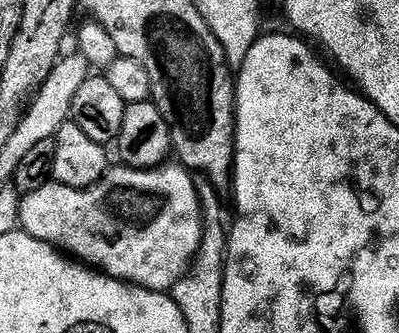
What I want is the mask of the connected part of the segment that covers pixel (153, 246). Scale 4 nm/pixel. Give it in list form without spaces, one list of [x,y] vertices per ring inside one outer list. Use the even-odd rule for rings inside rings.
[[[121,162],[115,163],[115,165],[115,168],[114,165],[107,167],[100,179],[94,184],[89,184],[83,188],[73,188],[67,184],[47,182],[41,184],[36,190],[25,193],[18,202],[18,224],[21,231],[27,232],[29,236],[35,236],[46,244],[54,245],[63,253],[101,270],[105,275],[114,277],[115,280],[124,280],[136,284],[140,288],[151,288],[153,292],[166,292],[172,288],[178,279],[187,275],[188,269],[191,267],[191,260],[197,253],[198,243],[201,242],[202,208],[198,201],[198,194],[194,188],[191,173],[177,162],[159,162],[153,168],[131,167]]]

